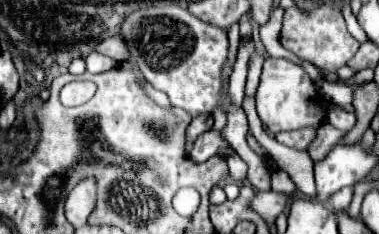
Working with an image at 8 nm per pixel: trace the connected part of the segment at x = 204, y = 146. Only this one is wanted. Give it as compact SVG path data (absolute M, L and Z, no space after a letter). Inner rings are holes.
M210 129L210 131L202 133L202 135L198 135L190 155L192 155L192 159L196 163L202 163L202 161L208 161L210 157L218 155L218 151L224 149L224 147L230 147L230 145L224 141L222 133L218 129Z

